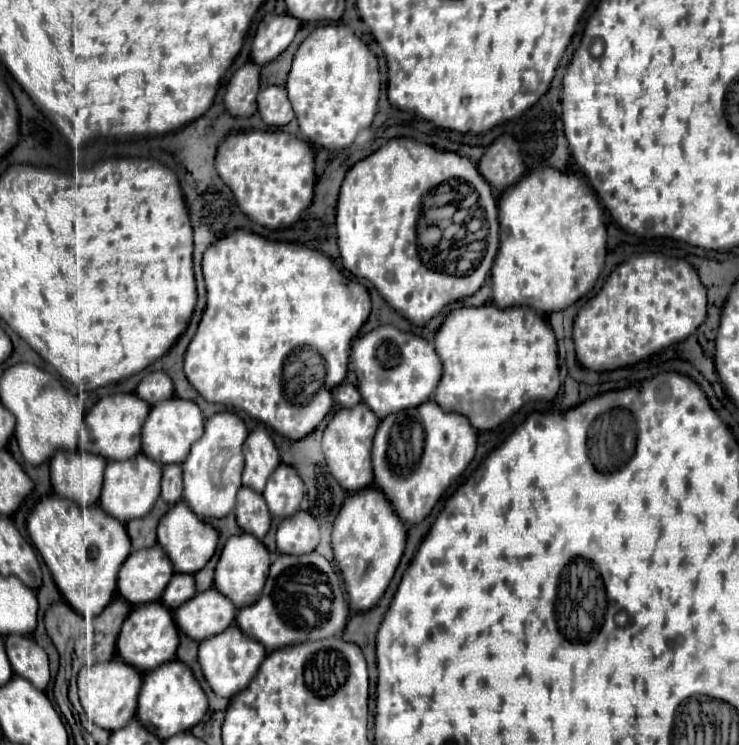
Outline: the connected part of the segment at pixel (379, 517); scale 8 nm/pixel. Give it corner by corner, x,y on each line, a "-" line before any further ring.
371,486
367,490
359,490
359,494
351,494
345,500
335,518
331,542
335,564
341,570
349,606
353,610
367,612
381,600
403,556
405,536
407,526
399,520
395,510
391,510
391,504
379,488

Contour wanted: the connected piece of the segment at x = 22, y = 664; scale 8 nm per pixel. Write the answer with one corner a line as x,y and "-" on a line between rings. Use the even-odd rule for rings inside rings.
7,636
5,648
13,672
27,678
37,690
45,690
51,678
45,650
27,636

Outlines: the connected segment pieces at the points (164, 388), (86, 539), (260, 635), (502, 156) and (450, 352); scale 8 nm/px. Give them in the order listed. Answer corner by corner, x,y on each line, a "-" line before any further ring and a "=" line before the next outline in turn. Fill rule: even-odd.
151,372
137,386
137,396
143,398
149,406
155,406
155,402
173,398
173,382
165,372
=
45,496
27,518
27,532
67,604
83,618
95,618
115,596
119,566
131,552
125,526
107,516
99,506
79,508
59,496
=
311,552
307,556
279,554
271,564
271,572
263,588
261,600
237,612
239,628
249,638
263,642
263,646
267,646
267,652
299,642
337,636
345,630
347,618
349,618
349,606
345,604
343,598
341,580
333,572
333,566
317,552
-
263,606
269,616
261,618
=
509,134
497,138
487,148
477,168
495,192
503,192
507,190
507,186
519,182
519,178
523,178
525,174
525,164
519,154
519,144
515,142
515,138
=
495,306
479,308
457,308
441,324
435,340
435,352
443,364
443,376
435,388
433,400
449,412
463,414
473,428
493,430
511,418
523,404
531,400
551,402
561,386
559,362
557,362
557,340
547,320
527,306
499,310

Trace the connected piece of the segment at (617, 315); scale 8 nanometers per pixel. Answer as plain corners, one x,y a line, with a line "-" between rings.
637,254
627,262
619,264
609,278
605,280
599,294
589,300
575,318
573,342
577,360
583,368
595,372
611,372
617,368
625,368
637,364
671,344
679,344
687,340
707,316
707,290
699,282
697,272
685,260
669,260
663,254

